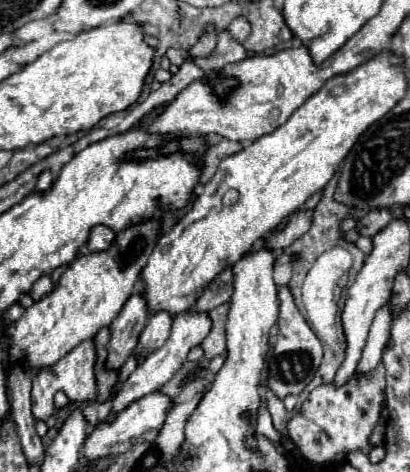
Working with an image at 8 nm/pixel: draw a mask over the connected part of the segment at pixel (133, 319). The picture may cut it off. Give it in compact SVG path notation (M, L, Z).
M135 292L129 296L129 300L123 304L119 316L111 322L111 340L109 340L109 358L107 366L119 370L129 354L137 346L137 338L141 330L145 328L149 320L149 308L147 300L141 292Z

